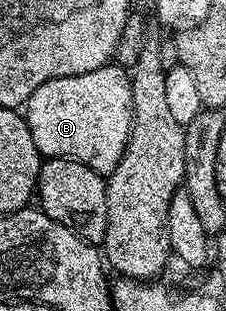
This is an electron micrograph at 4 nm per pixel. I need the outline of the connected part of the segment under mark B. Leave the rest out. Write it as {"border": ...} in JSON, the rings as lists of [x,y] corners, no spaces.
{"border":[[[107,64],[80,76],[48,80],[24,104],[32,144],[36,144],[43,159],[71,158],[103,176],[110,175],[124,156],[133,115],[130,76],[117,64]]]}

